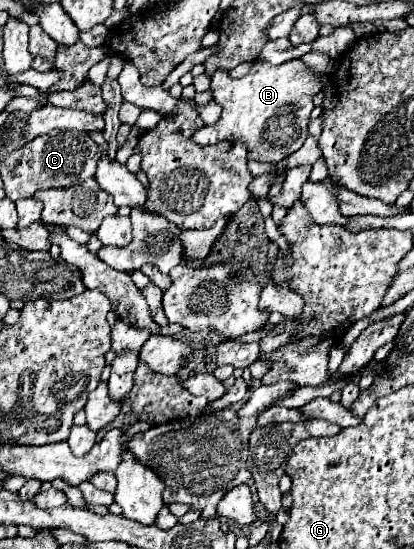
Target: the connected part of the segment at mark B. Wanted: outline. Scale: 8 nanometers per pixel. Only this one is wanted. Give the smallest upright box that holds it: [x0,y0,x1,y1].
[192,58,322,162]

